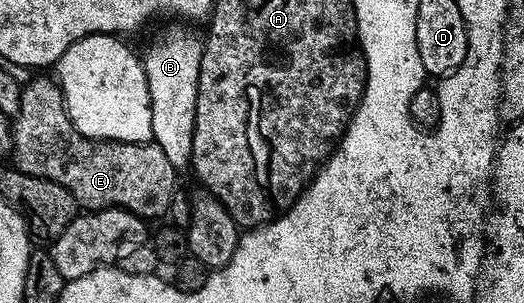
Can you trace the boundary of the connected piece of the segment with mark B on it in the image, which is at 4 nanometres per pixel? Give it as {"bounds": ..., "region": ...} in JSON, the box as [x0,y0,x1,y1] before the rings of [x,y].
{"bounds":[142,22,204,170],"region":[[[172,22],[172,25],[162,29],[149,42],[148,49],[142,52],[152,107],[152,140],[162,146],[166,158],[170,158],[177,170],[187,169],[192,159],[198,82],[204,53],[201,33],[196,33],[192,28],[195,27],[184,22]]]}

